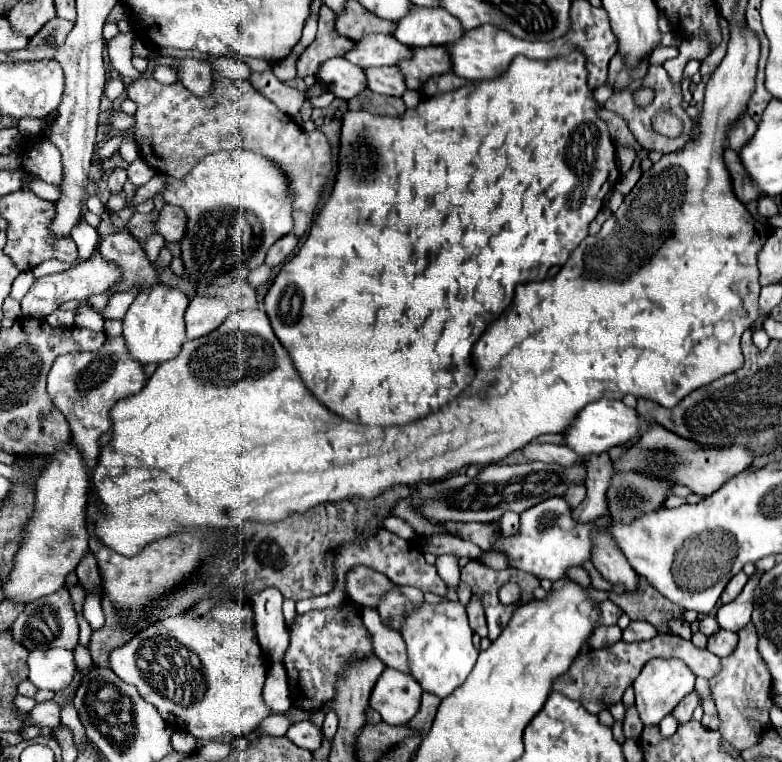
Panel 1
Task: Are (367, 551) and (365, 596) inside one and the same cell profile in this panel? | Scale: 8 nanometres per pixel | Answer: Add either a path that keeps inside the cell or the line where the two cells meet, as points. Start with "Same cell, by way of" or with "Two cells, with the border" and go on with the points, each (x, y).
Two cells, with the border (349, 602), (346, 578), (348, 572), (356, 566), (364, 565), (372, 568), (372, 570), (376, 570), (376, 572), (381, 572), (395, 585)

